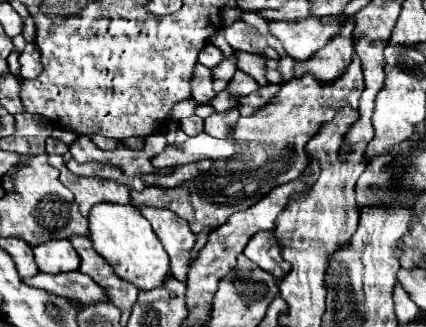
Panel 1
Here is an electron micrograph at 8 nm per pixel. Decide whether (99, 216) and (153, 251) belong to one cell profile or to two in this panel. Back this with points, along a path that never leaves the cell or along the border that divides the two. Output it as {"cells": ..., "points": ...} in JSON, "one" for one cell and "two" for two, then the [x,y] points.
{"cells":"one","points":[[150,252]]}

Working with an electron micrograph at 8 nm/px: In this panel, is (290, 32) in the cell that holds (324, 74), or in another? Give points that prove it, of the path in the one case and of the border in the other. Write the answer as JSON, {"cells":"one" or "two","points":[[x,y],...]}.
{"cells":"two","points":[[297,62],[311,59],[312,55],[316,54],[316,51],[324,47],[330,39],[339,35],[342,21]]}

